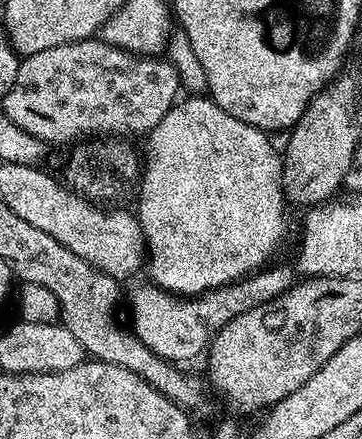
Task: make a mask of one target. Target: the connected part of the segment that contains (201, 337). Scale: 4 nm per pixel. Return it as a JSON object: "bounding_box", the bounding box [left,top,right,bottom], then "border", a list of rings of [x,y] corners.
{"bounding_box":[130,266,294,364],"border":[[[275,266],[261,268],[238,282],[219,286],[218,289],[209,290],[199,296],[176,297],[157,286],[145,284],[130,296],[130,328],[135,337],[156,355],[170,362],[185,364],[184,362],[199,355],[201,357],[212,335],[221,330],[227,322],[234,320],[234,316],[242,316],[242,312],[250,312],[250,308],[258,308],[274,300],[294,285],[291,268]]]}

